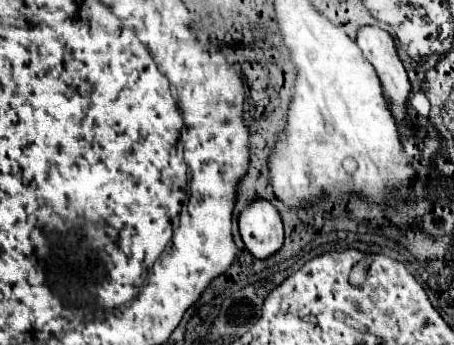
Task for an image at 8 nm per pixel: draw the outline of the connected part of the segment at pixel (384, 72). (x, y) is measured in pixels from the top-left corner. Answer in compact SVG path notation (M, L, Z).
M361 27L359 35L357 35L357 45L363 51L363 57L375 67L375 71L381 79L381 85L383 85L383 95L387 99L389 111L391 111L393 119L397 121L397 125L407 125L407 127L413 127L417 131L417 127L407 117L407 97L411 93L411 83L407 79L407 71L405 71L401 59L397 57L395 43L393 43L391 35L385 29L379 29L379 27Z

